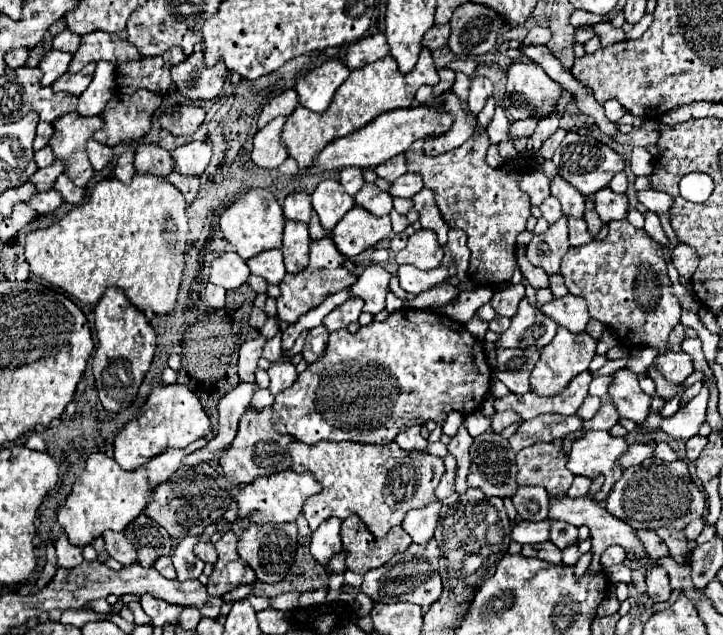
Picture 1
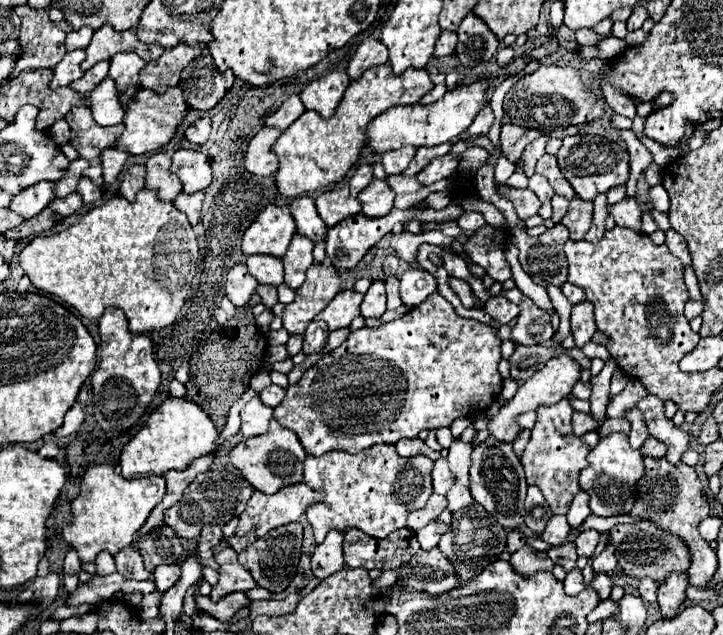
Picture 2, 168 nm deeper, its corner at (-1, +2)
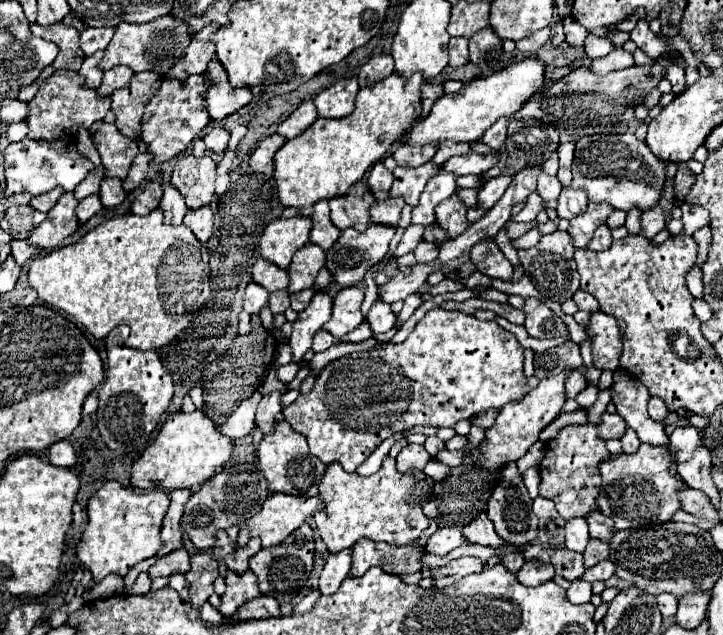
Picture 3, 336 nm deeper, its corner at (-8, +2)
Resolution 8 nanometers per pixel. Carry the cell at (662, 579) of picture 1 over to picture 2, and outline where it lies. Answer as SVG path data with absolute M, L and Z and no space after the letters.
M675 574L667 578L667 584L661 584L657 590L659 606L663 612L663 618L675 618L685 602L685 590L689 586L689 576Z

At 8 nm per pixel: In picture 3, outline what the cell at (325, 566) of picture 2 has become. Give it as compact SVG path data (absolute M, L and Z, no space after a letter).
M346 548L326 558L326 564L320 574L320 586L318 586L322 594L334 594L340 588L342 580L350 574L350 554L352 550Z

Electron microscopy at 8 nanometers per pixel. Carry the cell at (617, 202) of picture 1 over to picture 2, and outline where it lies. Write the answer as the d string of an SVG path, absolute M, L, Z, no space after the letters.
M623 198L619 204L609 208L609 214L615 218L617 226L631 228L635 232L641 230L641 216L643 216L643 212L641 212L641 208L639 208L635 198Z

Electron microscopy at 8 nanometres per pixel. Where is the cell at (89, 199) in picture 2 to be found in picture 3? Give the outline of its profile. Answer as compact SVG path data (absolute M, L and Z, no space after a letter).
M104 178L98 196L100 196L100 200L102 200L102 204L106 208L114 208L114 206L122 204L124 198L126 198L126 192L122 190L122 180L118 180L118 178Z

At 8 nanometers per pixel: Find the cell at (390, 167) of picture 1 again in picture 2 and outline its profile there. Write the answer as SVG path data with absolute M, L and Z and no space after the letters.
M403 146L403 148L397 148L397 150L385 152L381 156L385 172L387 174L401 174L409 166L409 162L413 160L415 152L417 152L417 148L411 148L411 146Z

